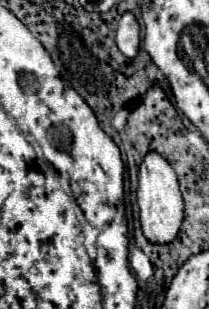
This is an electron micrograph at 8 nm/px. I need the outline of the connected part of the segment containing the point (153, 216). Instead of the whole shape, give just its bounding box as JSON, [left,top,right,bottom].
[136,151,184,243]

